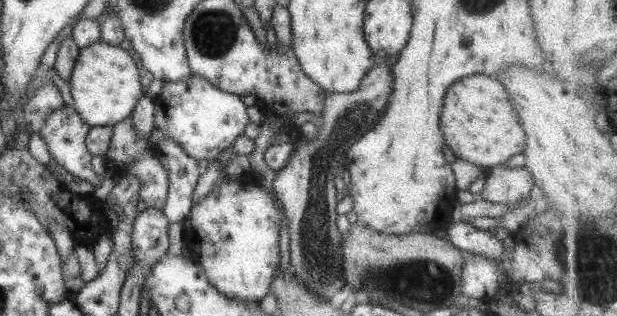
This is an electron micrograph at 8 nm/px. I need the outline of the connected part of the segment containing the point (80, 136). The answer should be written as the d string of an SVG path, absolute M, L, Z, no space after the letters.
M61 105L57 110L52 110L38 132L34 135L36 138L42 138L45 142L50 158L52 158L61 168L64 168L70 176L75 177L79 182L85 180L91 186L97 188L100 180L105 177L99 177L91 169L91 156L85 148L84 138L88 133L90 126L81 120L81 117L74 111L73 106Z

